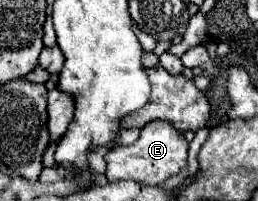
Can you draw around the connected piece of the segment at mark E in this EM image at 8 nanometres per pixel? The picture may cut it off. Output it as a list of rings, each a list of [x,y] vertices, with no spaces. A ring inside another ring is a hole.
[[[154,120],[142,128],[140,138],[130,146],[116,146],[106,154],[106,178],[108,182],[114,180],[142,180],[148,184],[162,184],[170,176],[176,176],[188,162],[188,142],[184,140],[184,134],[180,134],[176,128],[170,128],[170,124],[162,124],[162,120]]]

